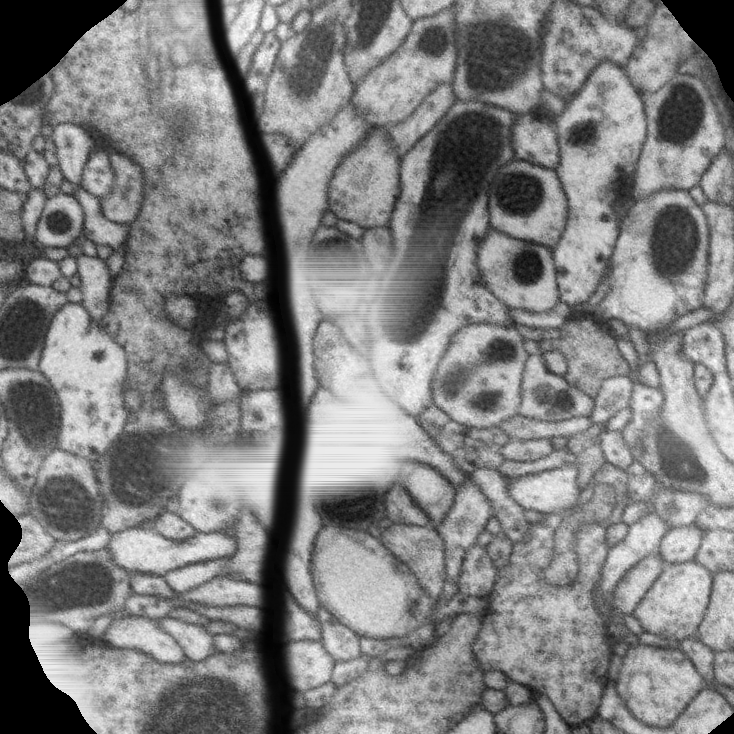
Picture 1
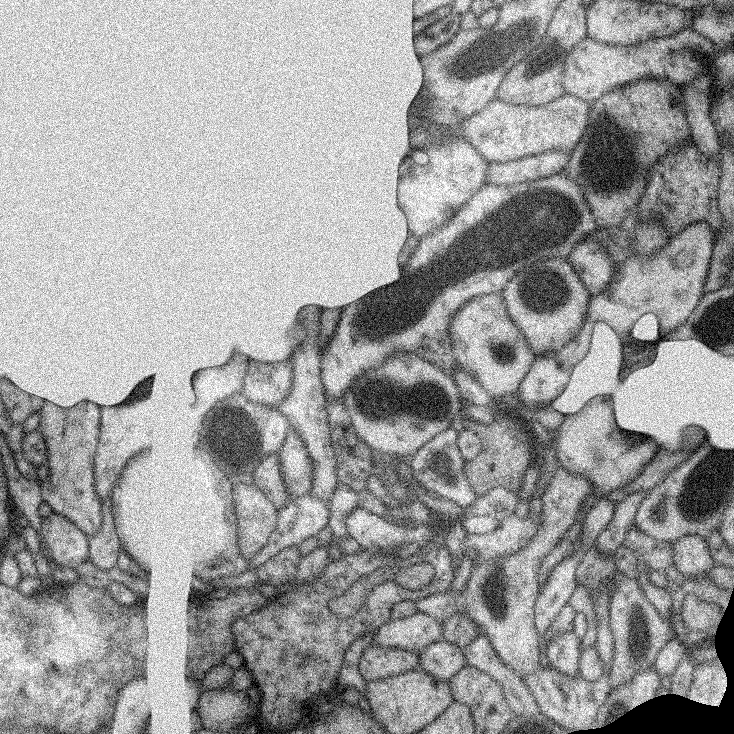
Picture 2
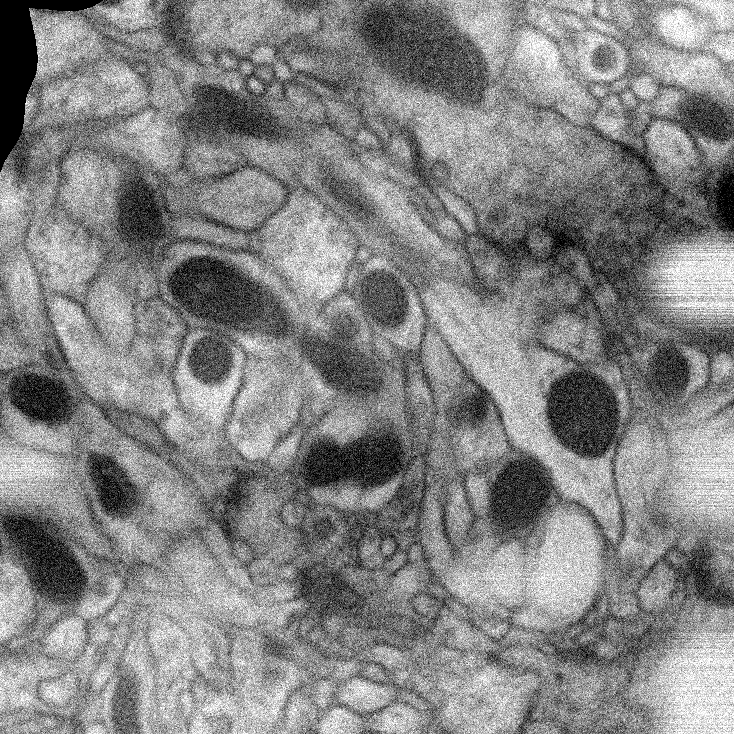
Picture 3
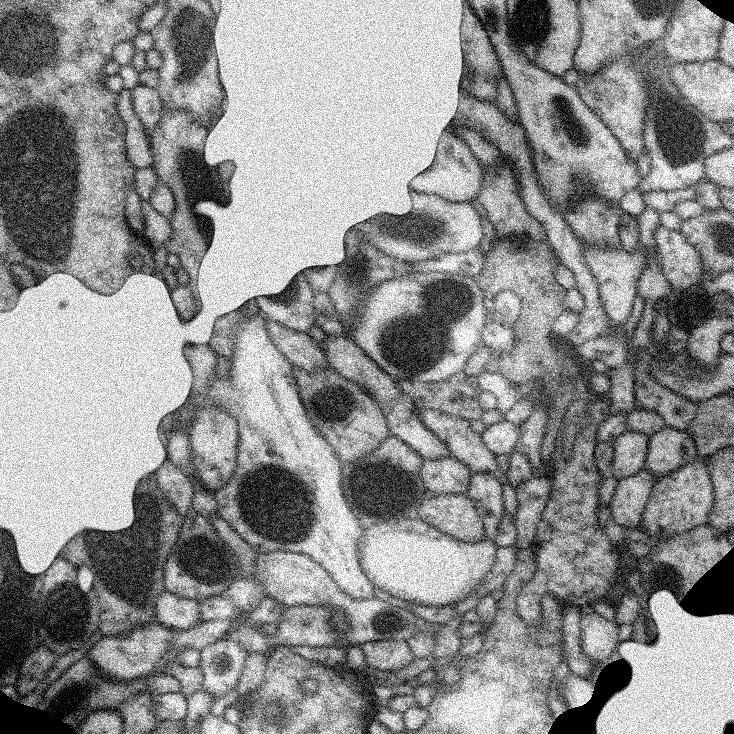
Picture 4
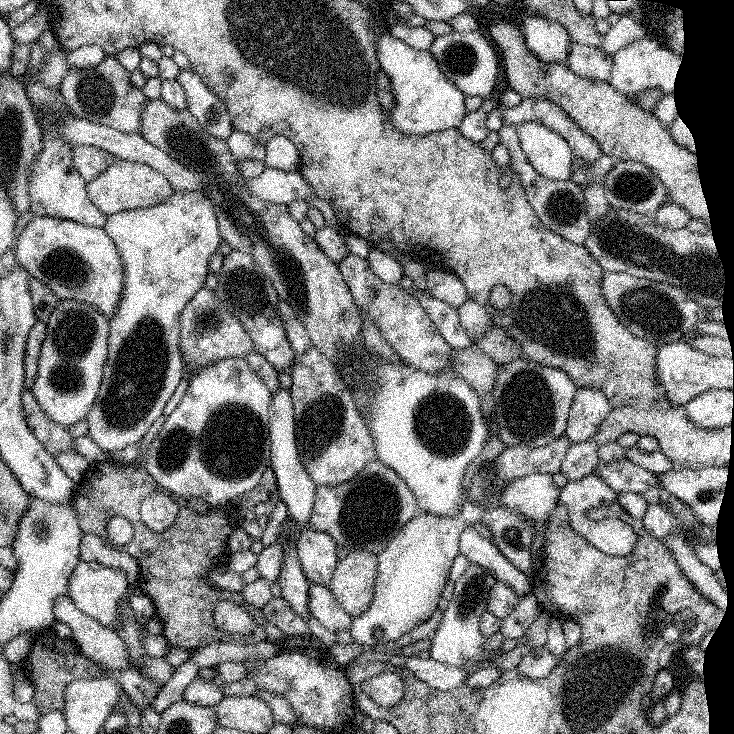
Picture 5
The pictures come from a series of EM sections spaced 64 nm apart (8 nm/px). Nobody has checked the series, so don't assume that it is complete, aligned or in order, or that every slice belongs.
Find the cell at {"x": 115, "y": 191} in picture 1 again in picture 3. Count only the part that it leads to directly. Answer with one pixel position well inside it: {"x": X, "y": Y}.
{"x": 515, "y": 80}

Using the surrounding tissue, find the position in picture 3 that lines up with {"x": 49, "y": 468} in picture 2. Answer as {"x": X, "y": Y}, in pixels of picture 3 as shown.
{"x": 666, "y": 515}

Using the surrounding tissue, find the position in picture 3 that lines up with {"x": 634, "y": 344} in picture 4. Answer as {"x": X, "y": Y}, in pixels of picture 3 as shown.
{"x": 266, "y": 646}

